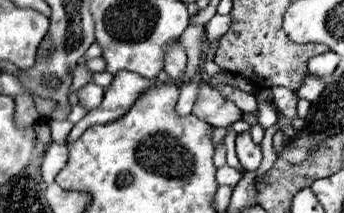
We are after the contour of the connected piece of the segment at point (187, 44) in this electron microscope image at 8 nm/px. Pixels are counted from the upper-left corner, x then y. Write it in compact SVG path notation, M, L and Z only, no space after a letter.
M190 24L181 36L180 41L188 53L188 66L184 70L182 84L190 84L194 80L194 76L198 74L198 70L200 70L198 62L201 59L201 35L205 32L203 27L199 24Z

